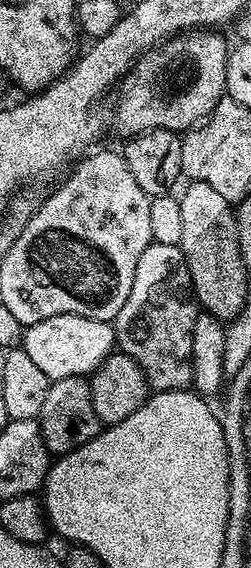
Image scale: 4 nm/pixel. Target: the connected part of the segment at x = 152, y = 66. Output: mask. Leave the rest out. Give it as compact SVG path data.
M195 28L185 32L179 32L173 38L167 38L165 42L159 42L152 50L146 51L133 66L130 73L121 79L120 89L117 91L118 103L114 106L114 122L118 125L118 130L125 136L143 134L146 130L172 130L175 132L185 132L203 122L214 113L216 104L226 93L226 55L228 53L228 42L221 38L221 33L215 32L210 28Z

